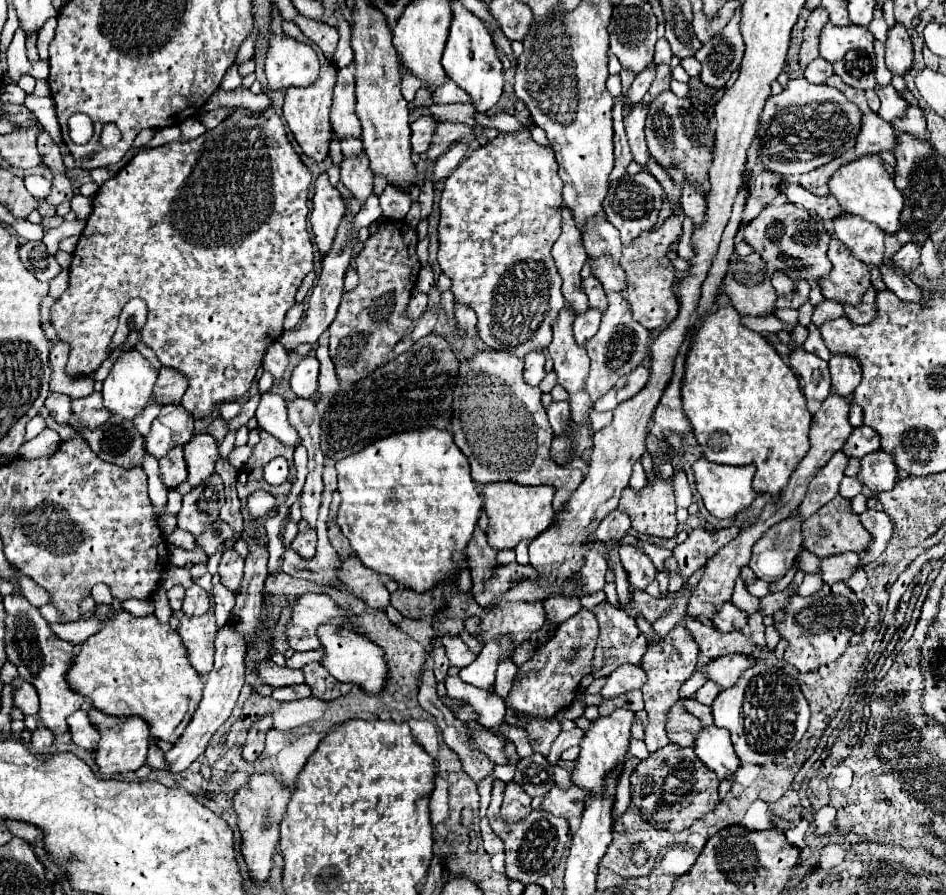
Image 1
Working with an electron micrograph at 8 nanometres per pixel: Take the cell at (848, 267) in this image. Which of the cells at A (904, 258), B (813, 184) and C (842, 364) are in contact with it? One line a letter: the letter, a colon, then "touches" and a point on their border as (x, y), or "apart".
A: apart
B: apart
C: apart

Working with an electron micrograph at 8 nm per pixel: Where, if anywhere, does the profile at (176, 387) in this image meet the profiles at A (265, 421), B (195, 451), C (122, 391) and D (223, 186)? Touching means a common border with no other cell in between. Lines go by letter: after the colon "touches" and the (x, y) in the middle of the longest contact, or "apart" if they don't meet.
A: apart
B: apart
C: touches (154, 383)
D: touches (182, 376)

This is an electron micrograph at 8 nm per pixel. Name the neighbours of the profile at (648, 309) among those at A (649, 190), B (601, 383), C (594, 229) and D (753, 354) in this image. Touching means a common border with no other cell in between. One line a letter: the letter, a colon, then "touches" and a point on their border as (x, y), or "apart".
A: touches (636, 237)
B: touches (632, 313)
C: touches (620, 253)
D: apart

